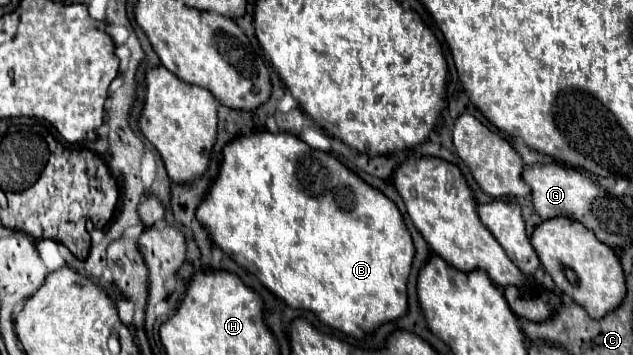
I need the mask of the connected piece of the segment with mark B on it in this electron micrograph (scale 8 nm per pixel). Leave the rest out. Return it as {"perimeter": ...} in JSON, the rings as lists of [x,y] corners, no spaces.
{"perimeter":[[[254,132],[248,136],[238,136],[224,148],[224,160],[220,164],[218,176],[212,180],[208,194],[200,202],[196,210],[198,222],[208,230],[212,242],[230,258],[238,262],[244,270],[254,274],[270,292],[274,292],[280,300],[284,300],[292,308],[310,310],[318,316],[318,320],[334,330],[340,330],[344,334],[350,334],[354,338],[364,338],[372,330],[376,330],[380,324],[396,320],[406,314],[408,310],[408,298],[406,298],[406,280],[410,274],[412,258],[414,258],[414,244],[412,238],[404,226],[402,214],[396,208],[392,200],[388,200],[380,190],[368,186],[360,176],[356,176],[352,170],[348,170],[344,164],[340,164],[332,154],[314,150],[302,140],[298,140],[294,134],[288,132]]]}

